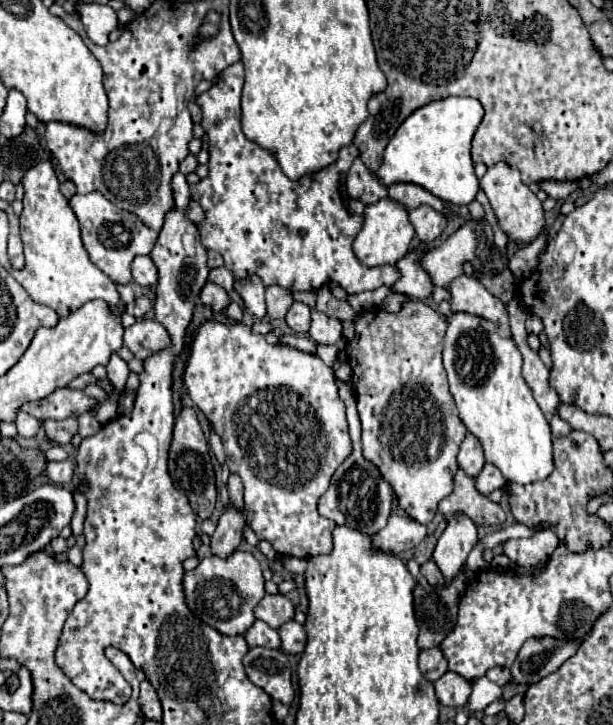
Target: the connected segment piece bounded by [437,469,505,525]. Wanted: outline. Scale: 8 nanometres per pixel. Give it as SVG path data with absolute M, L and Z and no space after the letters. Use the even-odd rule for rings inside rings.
M457 469L453 479L453 491L445 499L441 499L437 511L445 517L461 511L469 515L475 525L499 525L505 521L505 513L499 503L493 503L485 495L477 493L475 479L469 477L463 469Z

